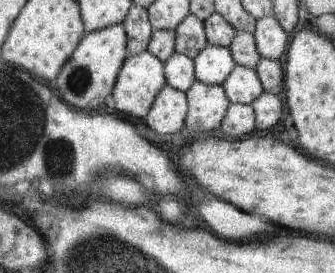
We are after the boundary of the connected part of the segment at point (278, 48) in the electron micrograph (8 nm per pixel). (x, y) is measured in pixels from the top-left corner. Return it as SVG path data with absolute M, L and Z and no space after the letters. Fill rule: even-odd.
M275 16L257 19L257 31L253 35L261 56L275 61L287 54L292 39Z

